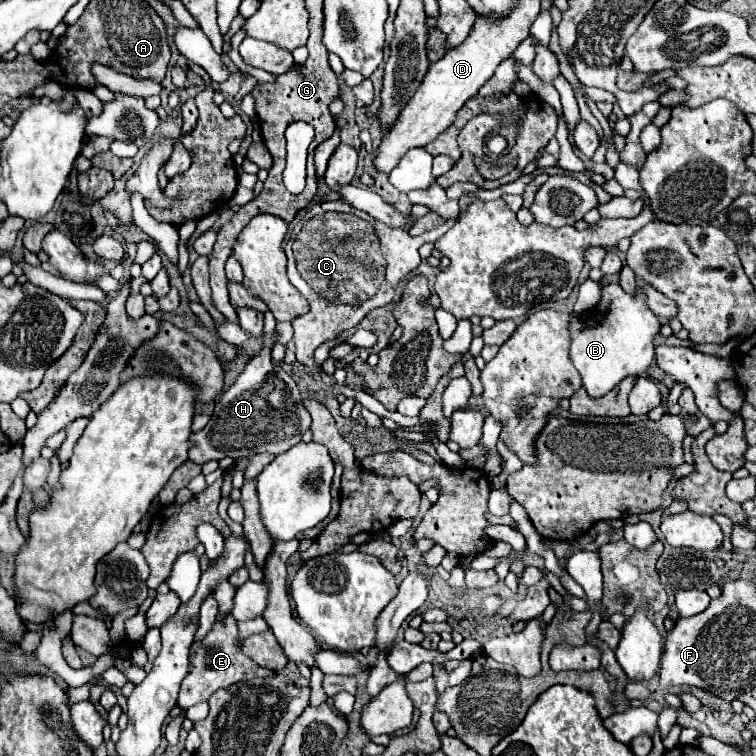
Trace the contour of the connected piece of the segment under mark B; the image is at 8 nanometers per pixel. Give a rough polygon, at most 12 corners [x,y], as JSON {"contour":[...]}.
{"contour":[[640,286],[602,288],[602,322],[570,314],[570,360],[592,398],[646,374],[660,320]]}

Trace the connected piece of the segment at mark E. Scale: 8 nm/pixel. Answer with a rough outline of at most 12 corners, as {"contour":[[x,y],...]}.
{"contour":[[232,614],[190,646],[178,706],[270,670],[242,652]]}

